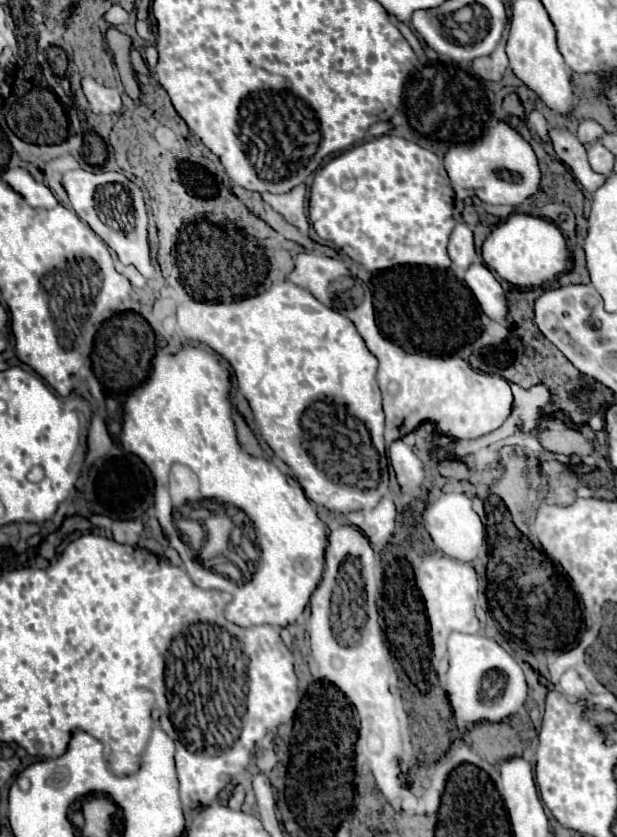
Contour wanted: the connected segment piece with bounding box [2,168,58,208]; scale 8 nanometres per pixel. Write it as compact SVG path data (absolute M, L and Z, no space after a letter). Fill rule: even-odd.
M22 168L8 170L2 176L2 182L6 182L12 190L16 190L32 208L54 208L58 204L54 194L44 184L36 182L28 170Z

